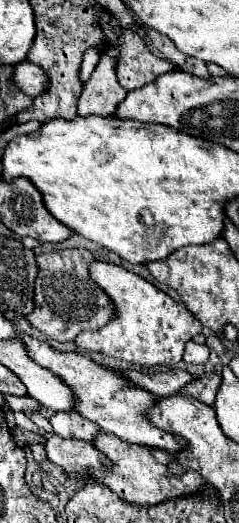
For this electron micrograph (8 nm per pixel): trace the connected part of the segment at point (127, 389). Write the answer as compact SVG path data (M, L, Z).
M21 332L19 334L29 358L33 362L37 362L39 366L51 370L55 376L61 378L61 382L65 382L65 386L71 388L73 392L73 410L77 414L81 414L83 418L95 422L101 430L115 434L117 438L125 440L125 442L137 442L137 444L145 444L145 446L157 446L165 452L177 450L177 446L181 446L177 442L177 438L173 438L173 434L165 434L163 430L157 430L147 418L145 418L145 408L153 406L155 396L149 394L147 390L141 390L137 386L133 386L131 382L125 382L123 378L117 378L113 374L113 370L101 368L99 364L95 364L93 360L89 360L85 354L81 352L57 352L53 350L47 342L35 340L29 334Z

